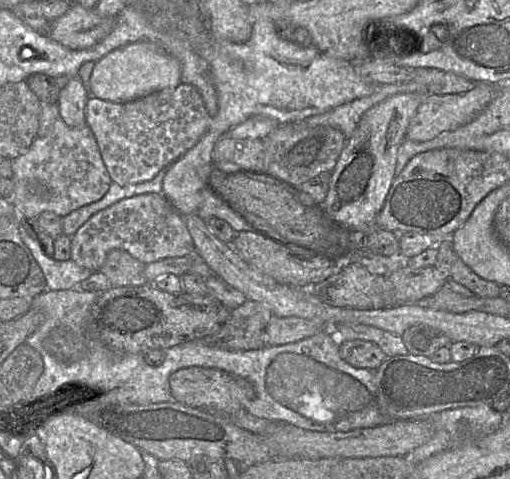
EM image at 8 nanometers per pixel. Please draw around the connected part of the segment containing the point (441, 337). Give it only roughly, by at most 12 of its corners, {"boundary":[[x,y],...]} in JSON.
{"boundary":[[423,324],[401,339],[409,353],[426,357],[452,343]]}

